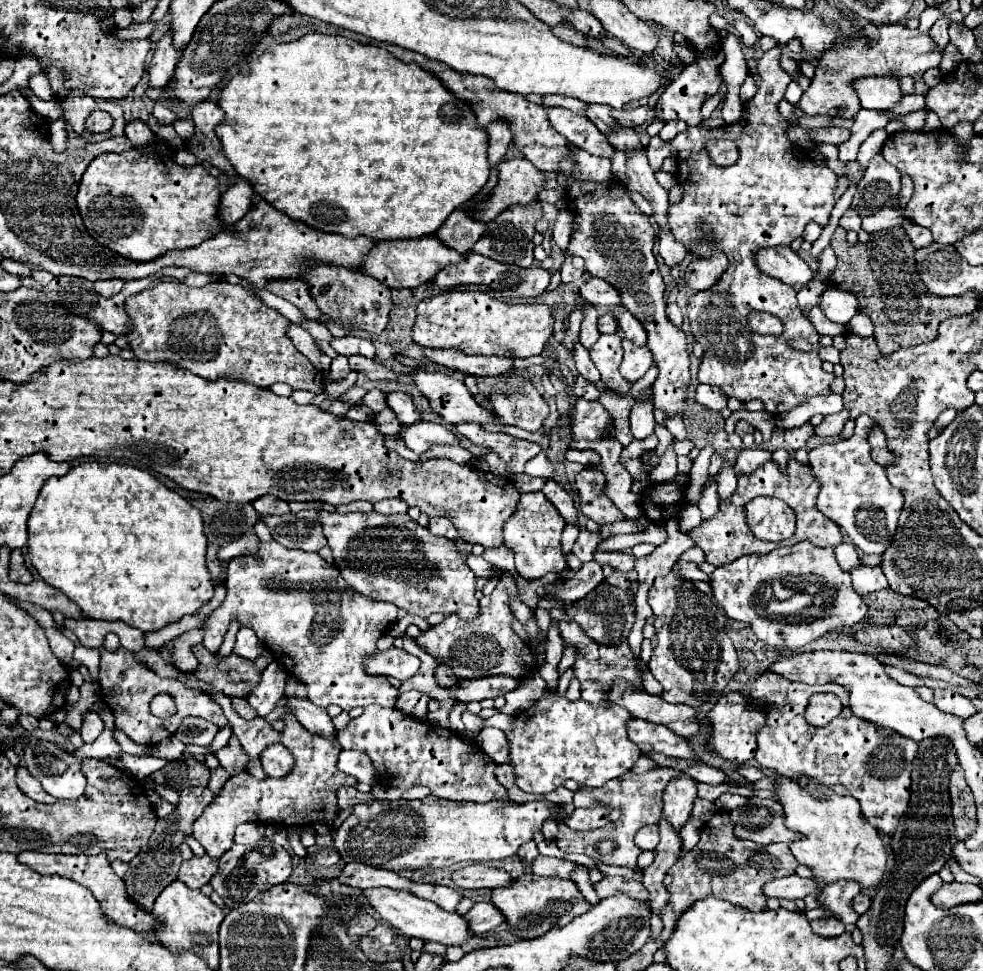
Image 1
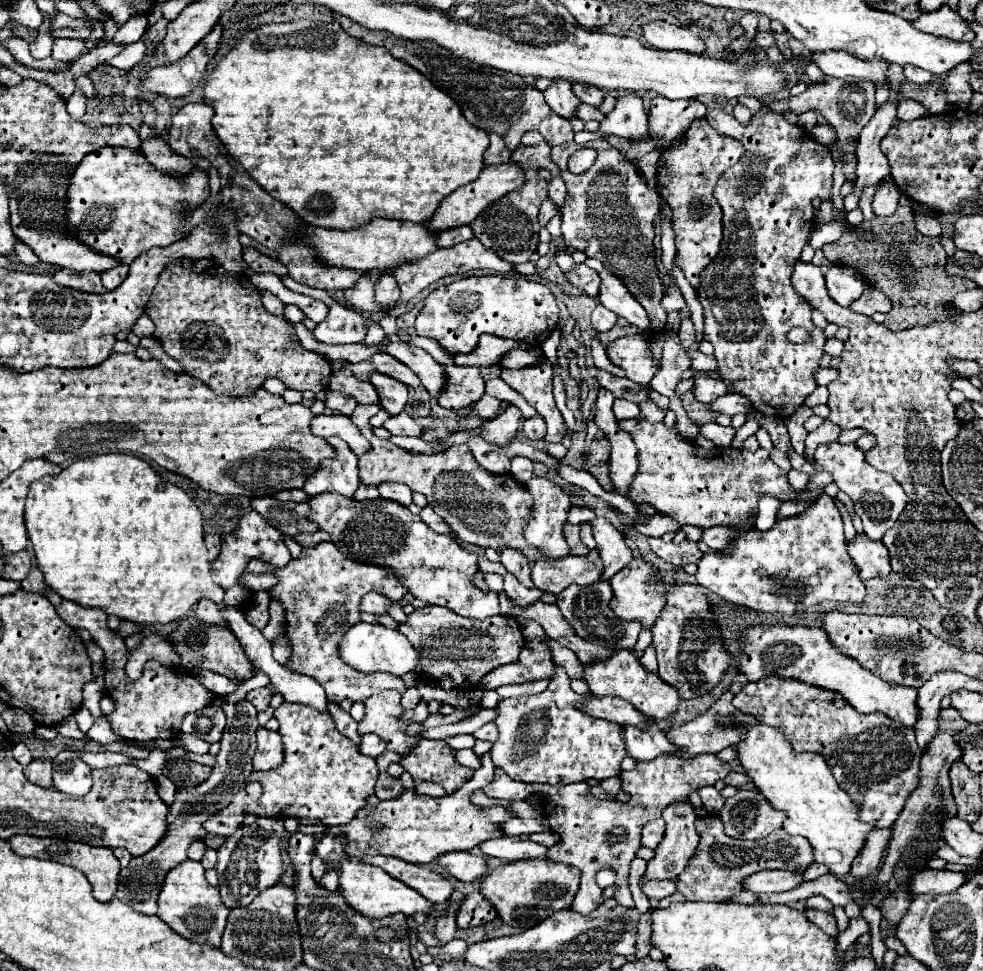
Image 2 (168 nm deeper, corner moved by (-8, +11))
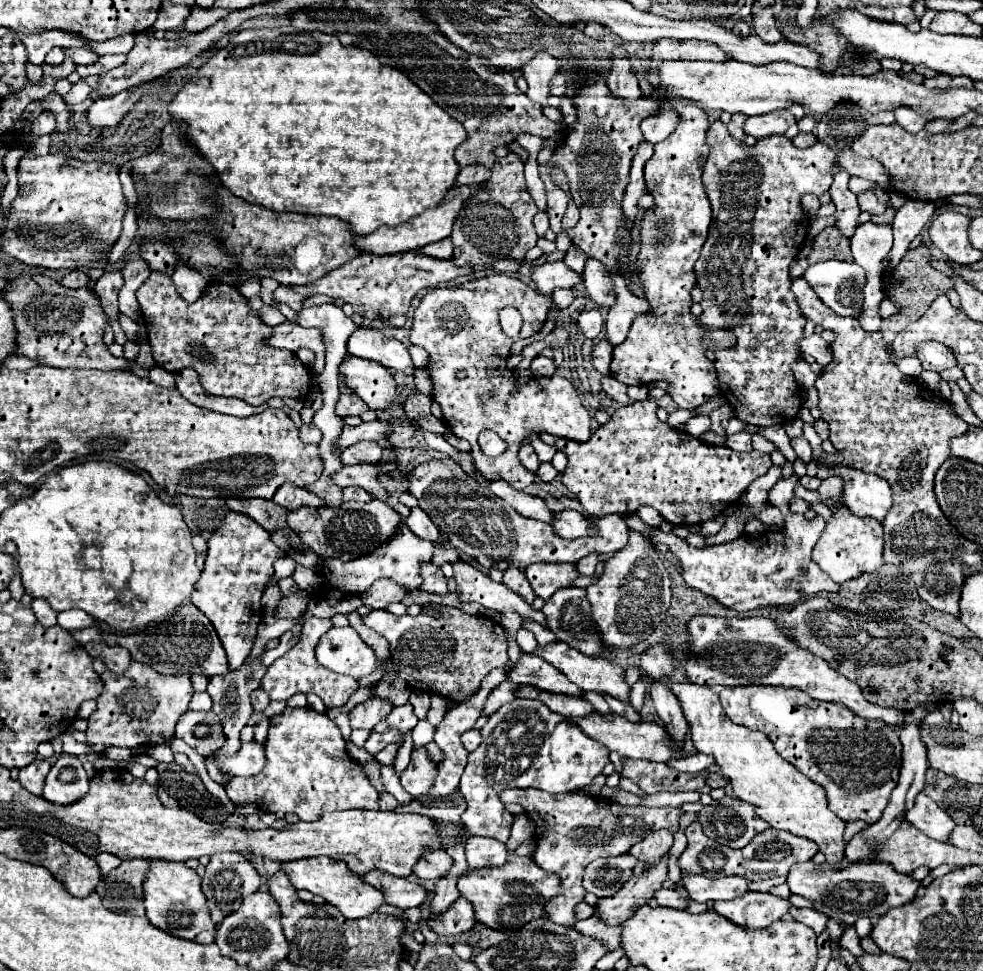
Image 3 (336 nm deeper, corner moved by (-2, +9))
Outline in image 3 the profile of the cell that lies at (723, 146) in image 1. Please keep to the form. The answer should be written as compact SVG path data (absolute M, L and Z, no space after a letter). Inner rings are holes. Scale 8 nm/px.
M679 107L679 117L681 123L677 129L655 145L655 153L645 165L645 183L655 199L655 209L649 211L641 223L637 265L645 297L653 311L637 317L627 339L613 349L611 373L625 385L669 381L673 401L683 409L693 409L719 393L717 373L713 361L705 357L705 349L731 347L735 337L725 329L707 335L699 321L689 315L691 289L695 287L693 265L701 255L711 223L711 205L701 183L705 155L709 155L705 143L709 121L707 113L699 107Z

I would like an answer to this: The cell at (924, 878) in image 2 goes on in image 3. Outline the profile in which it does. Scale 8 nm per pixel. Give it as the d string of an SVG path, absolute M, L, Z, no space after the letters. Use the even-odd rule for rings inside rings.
M863 861L851 863L845 869L813 869L813 863L801 863L793 867L787 875L787 885L791 893L803 895L815 901L815 909L825 913L831 919L855 923L859 917L869 917L871 921L879 919L889 911L889 907L901 907L915 897L921 881L911 875L901 875L881 861Z

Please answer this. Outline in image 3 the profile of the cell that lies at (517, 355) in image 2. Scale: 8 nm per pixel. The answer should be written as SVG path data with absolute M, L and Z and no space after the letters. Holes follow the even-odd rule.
M537 355L537 357L531 361L531 373L533 373L535 377L551 377L551 375L555 373L553 359L543 357L543 355Z

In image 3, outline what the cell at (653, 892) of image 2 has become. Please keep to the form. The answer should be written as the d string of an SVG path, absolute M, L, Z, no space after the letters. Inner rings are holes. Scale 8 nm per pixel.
M657 889L655 891L655 899L659 905L663 907L673 907L673 909L685 909L687 905L687 899L681 897L677 891L673 889Z

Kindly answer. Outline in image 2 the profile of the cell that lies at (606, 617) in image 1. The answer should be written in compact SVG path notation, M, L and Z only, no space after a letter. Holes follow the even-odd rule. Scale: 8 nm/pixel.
M597 581L587 587L569 585L557 595L557 607L561 609L563 617L581 639L601 645L605 649L631 649L637 643L641 629L639 625L627 625L627 621L619 621L619 617L611 613L609 601L611 601L611 587L607 581Z

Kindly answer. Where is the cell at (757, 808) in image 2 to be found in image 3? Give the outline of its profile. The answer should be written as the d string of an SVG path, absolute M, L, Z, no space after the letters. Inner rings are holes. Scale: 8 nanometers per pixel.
M723 797L703 807L697 819L707 837L733 849L745 847L757 833L769 829L769 823L765 823L749 803L733 797Z

